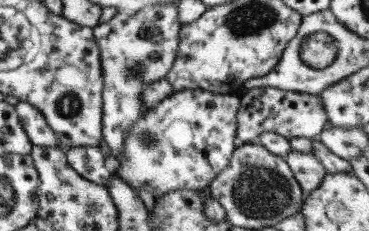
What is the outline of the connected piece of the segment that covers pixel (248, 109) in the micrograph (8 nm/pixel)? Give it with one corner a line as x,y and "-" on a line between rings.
254,88
243,91
241,107
237,113
238,144
257,143
262,133
272,132
291,140
293,137
316,138
329,125
326,110
319,95
310,95
286,90

